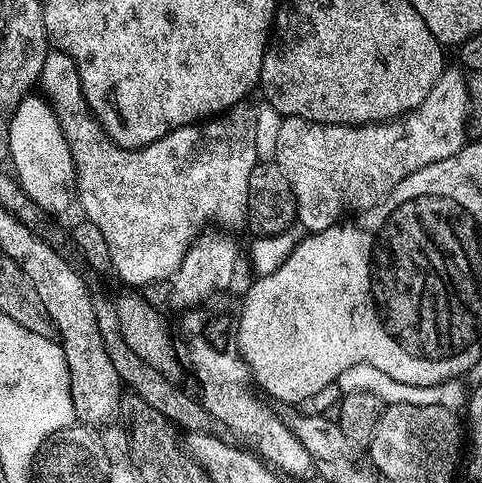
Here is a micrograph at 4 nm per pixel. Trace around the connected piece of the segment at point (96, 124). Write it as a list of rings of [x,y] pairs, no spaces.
[[[50,50],[43,61],[40,82],[42,84],[45,83],[46,89],[49,90],[47,92],[48,98],[53,104],[54,111],[57,114],[57,120],[63,129],[63,135],[67,141],[67,145],[71,149],[71,157],[77,170],[77,189],[75,195],[79,200],[79,207],[81,203],[82,209],[85,210],[83,212],[84,218],[94,222],[96,228],[103,233],[109,251],[108,262],[117,270],[117,275],[123,282],[130,283],[133,286],[131,288],[142,289],[149,282],[159,281],[160,279],[172,279],[173,274],[179,269],[179,265],[183,261],[187,249],[206,226],[205,221],[207,219],[211,219],[217,215],[218,219],[223,222],[220,224],[229,225],[225,223],[239,222],[240,224],[246,218],[248,178],[251,175],[252,167],[259,162],[257,150],[255,149],[255,117],[257,113],[252,106],[245,107],[246,105],[238,105],[231,107],[228,111],[202,122],[200,126],[190,125],[188,127],[180,127],[179,130],[167,133],[162,139],[155,141],[151,145],[140,149],[130,149],[128,147],[120,147],[119,144],[113,142],[113,138],[101,127],[101,122],[93,116],[93,111],[87,105],[87,97],[83,93],[83,85],[79,81],[79,69],[66,51]]]

